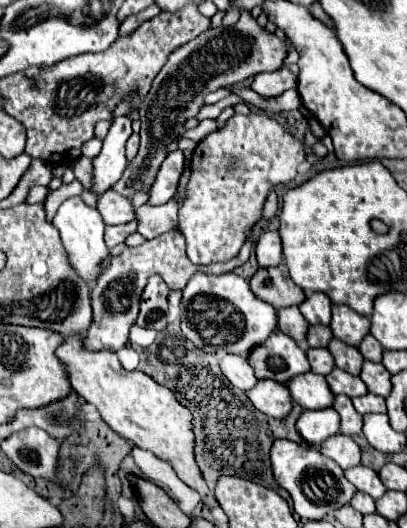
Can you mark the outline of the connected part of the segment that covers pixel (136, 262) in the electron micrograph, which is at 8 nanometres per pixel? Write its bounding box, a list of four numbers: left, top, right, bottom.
[84,229,250,351]

